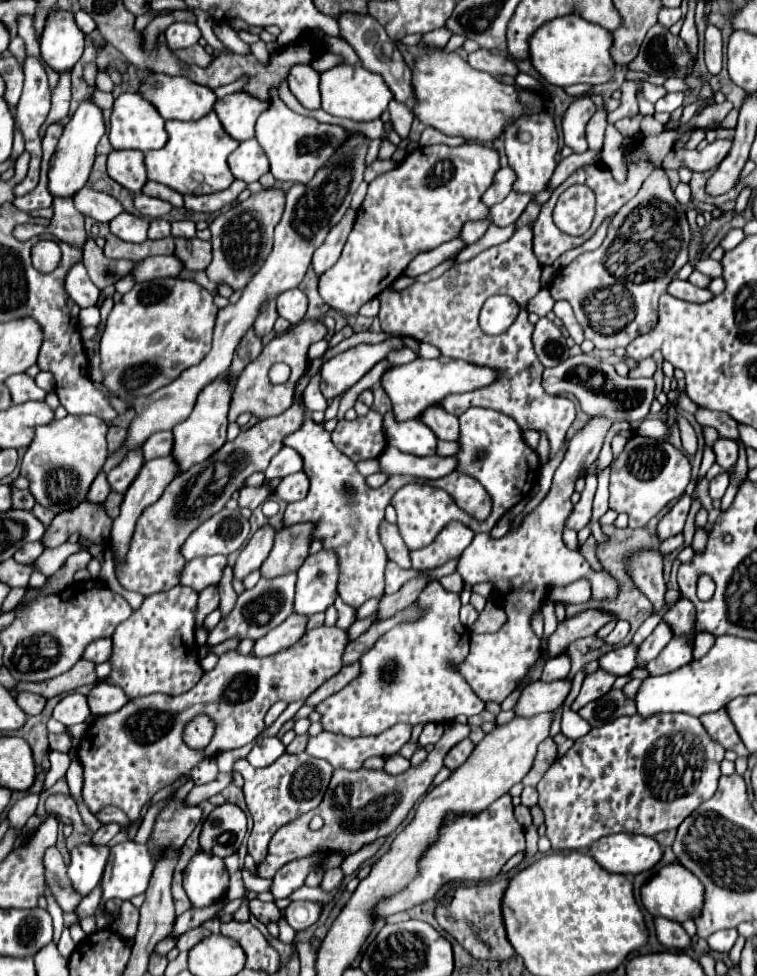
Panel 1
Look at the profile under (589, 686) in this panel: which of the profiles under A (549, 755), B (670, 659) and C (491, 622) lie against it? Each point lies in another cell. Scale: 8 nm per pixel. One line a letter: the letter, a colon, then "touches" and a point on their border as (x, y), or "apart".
A: apart
B: apart
C: apart

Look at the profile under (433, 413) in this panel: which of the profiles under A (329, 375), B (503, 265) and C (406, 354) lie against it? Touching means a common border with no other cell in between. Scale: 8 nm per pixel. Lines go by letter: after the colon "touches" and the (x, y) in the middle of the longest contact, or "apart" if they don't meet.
A: apart
B: touches (447, 411)
C: apart

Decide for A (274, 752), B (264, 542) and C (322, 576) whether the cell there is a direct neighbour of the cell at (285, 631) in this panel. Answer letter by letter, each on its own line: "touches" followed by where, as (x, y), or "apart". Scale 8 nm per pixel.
A: apart
B: apart
C: touches (300, 614)

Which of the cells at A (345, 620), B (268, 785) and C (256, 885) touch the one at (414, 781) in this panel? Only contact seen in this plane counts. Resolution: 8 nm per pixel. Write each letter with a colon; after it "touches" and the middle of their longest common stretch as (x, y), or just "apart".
A: apart
B: touches (296, 818)
C: touches (263, 878)

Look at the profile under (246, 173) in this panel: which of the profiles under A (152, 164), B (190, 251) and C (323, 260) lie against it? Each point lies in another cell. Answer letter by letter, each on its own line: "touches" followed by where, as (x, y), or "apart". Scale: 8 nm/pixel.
A: touches (227, 162)
B: apart
C: apart

